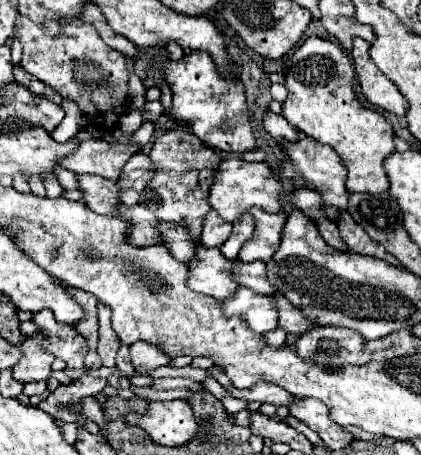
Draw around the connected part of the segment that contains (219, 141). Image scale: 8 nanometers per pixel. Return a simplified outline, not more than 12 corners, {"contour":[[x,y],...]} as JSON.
{"contour":[[206,51],[162,65],[172,119],[228,153],[256,147],[242,81]]}

